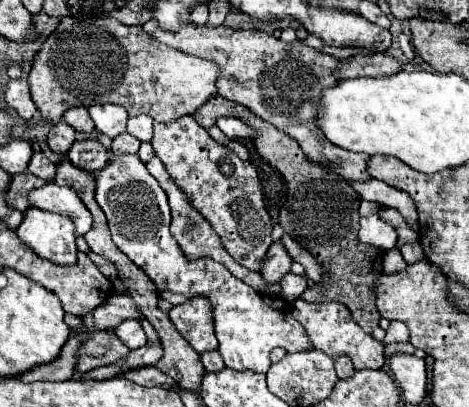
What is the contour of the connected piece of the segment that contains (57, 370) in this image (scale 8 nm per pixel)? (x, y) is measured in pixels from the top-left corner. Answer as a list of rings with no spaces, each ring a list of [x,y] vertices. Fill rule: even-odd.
[[[77,334],[73,338],[69,338],[65,342],[65,346],[61,348],[61,354],[47,362],[47,364],[39,364],[35,368],[31,368],[29,372],[19,374],[17,378],[21,382],[35,382],[35,380],[51,380],[51,382],[59,382],[59,380],[67,380],[75,376],[75,360],[77,360],[77,348],[83,340],[87,340],[91,336],[89,334]]]

